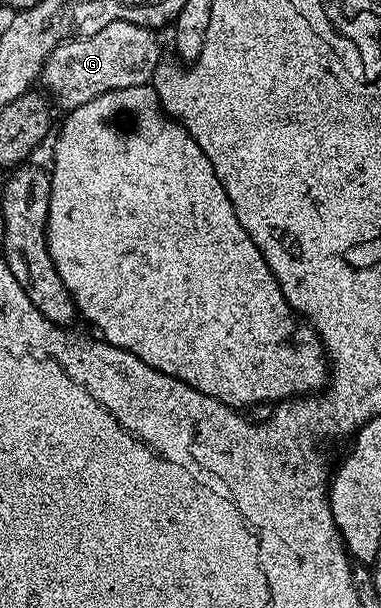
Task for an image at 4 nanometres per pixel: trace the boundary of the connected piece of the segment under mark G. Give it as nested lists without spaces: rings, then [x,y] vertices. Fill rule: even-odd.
[[[114,20],[109,22],[109,26],[105,26],[105,30],[97,30],[97,34],[76,36],[74,40],[67,40],[53,49],[43,64],[42,91],[50,97],[56,109],[70,110],[85,102],[93,102],[93,98],[97,98],[109,90],[125,90],[125,86],[141,86],[148,83],[161,63],[159,40],[155,36],[158,35],[152,29],[140,24]]]

